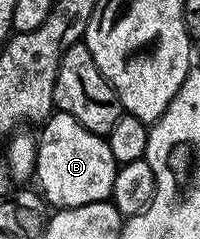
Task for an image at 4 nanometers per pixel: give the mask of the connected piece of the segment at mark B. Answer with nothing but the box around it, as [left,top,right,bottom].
[34,112,120,210]

